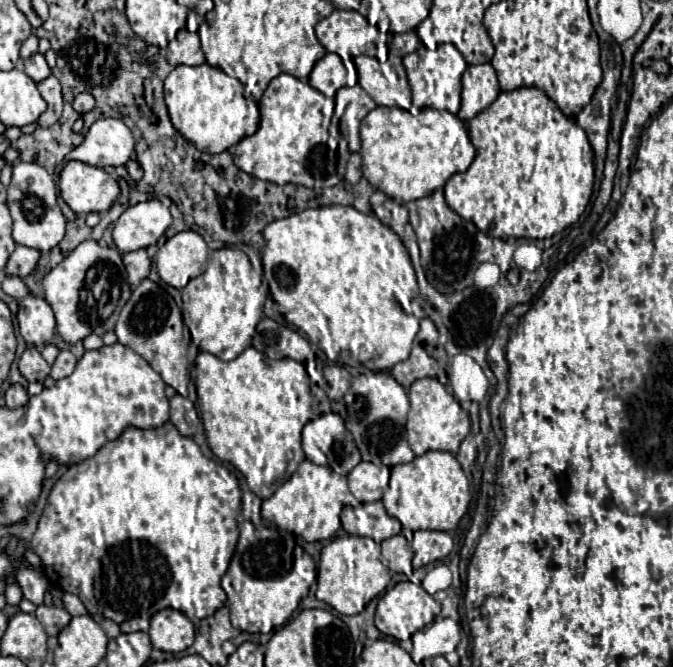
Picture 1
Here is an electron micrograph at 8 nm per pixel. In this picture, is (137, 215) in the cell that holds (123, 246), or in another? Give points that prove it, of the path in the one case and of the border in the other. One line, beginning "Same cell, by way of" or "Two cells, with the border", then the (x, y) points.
Same cell, by way of (127, 219)

